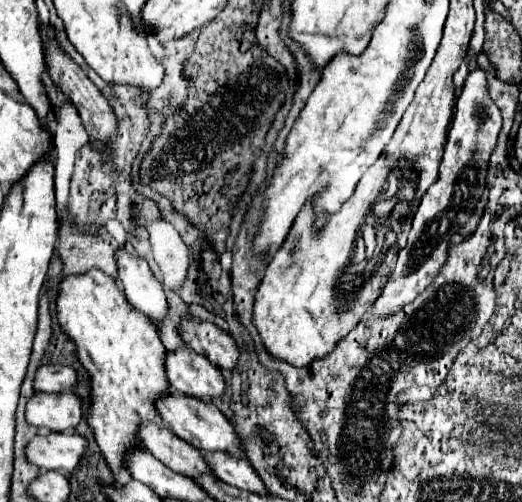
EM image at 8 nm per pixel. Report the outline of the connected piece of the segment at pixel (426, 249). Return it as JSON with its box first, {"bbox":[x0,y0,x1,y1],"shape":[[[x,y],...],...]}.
{"bbox":[369,66,503,318],"shape":[[[477,66],[475,70],[469,72],[461,88],[455,120],[449,130],[449,140],[441,162],[439,180],[421,198],[421,204],[413,218],[413,228],[409,232],[409,242],[399,252],[397,264],[369,314],[373,314],[375,318],[389,316],[399,308],[403,308],[405,304],[413,302],[429,284],[433,284],[433,278],[437,278],[441,266],[445,266],[449,258],[451,242],[459,238],[459,228],[465,226],[475,216],[475,206],[485,190],[489,174],[489,158],[491,152],[495,150],[501,126],[503,126],[501,110],[489,94],[487,72],[481,66]]]}

